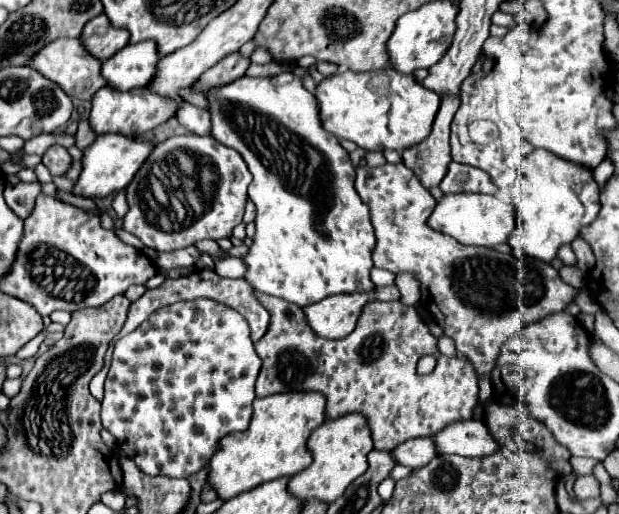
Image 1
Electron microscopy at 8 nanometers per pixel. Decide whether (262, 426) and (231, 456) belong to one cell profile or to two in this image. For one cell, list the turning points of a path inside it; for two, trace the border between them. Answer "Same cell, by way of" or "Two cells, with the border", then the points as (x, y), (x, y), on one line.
Same cell, by way of (245, 445)

